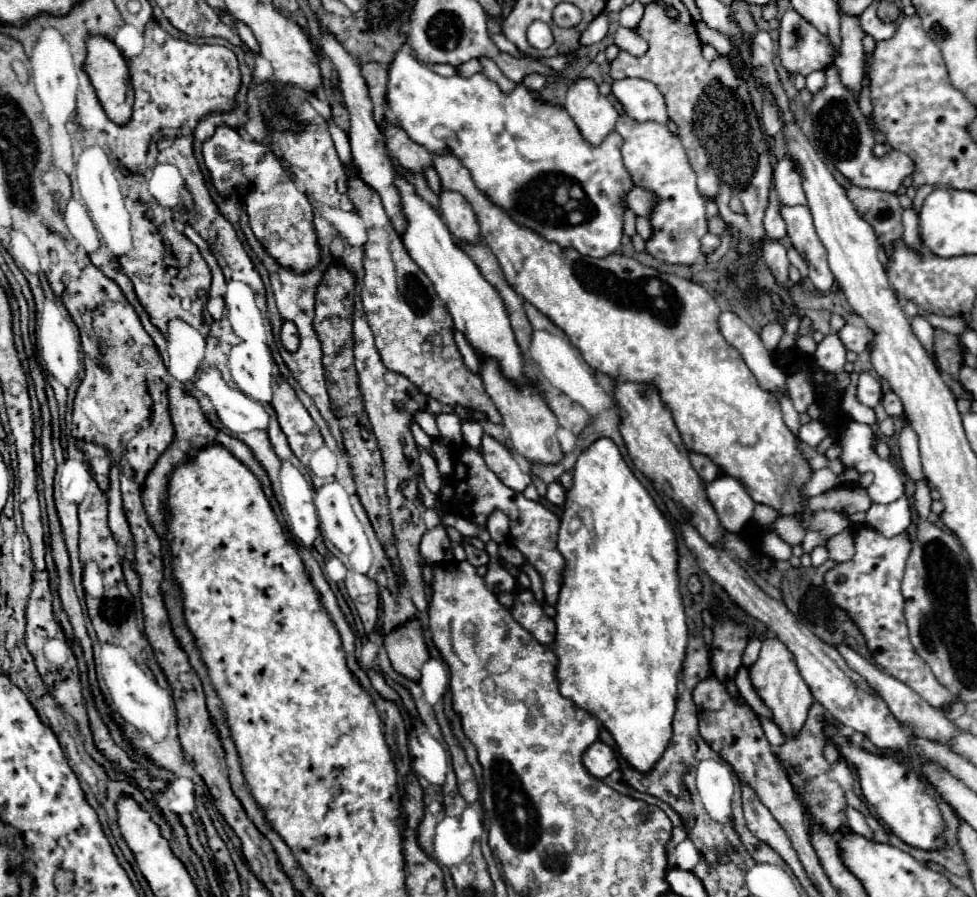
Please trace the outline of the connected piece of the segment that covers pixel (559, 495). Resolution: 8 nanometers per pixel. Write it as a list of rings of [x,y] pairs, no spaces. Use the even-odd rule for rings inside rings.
[[[556,481],[552,485],[548,485],[548,493],[546,493],[546,499],[552,503],[552,505],[564,505],[566,501],[566,493],[562,489],[562,485]]]

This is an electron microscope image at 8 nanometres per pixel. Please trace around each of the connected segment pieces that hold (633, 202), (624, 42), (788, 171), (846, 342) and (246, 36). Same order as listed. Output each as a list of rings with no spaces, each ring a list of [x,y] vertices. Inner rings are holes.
[[[632,187],[632,189],[626,193],[624,203],[626,203],[626,207],[632,209],[636,215],[648,217],[650,207],[652,207],[652,193],[646,191],[646,189],[640,189],[640,187]]]
[[[618,27],[618,31],[614,35],[614,43],[621,50],[628,51],[634,55],[644,55],[648,49],[647,42],[634,29],[624,27]]]
[[[786,157],[774,169],[774,189],[778,191],[782,205],[788,205],[788,207],[806,205],[806,195],[802,191],[798,173],[794,171],[794,163],[790,163],[790,159]]]
[[[846,323],[840,331],[838,331],[838,337],[842,341],[842,345],[848,349],[848,351],[854,351],[854,353],[862,353],[868,343],[872,341],[872,331],[864,325],[854,325],[854,323]]]
[[[238,21],[238,35],[242,37],[242,41],[244,41],[252,51],[258,51],[258,43],[256,43],[256,39],[254,39],[252,31],[250,31],[244,23],[240,23],[240,21]]]

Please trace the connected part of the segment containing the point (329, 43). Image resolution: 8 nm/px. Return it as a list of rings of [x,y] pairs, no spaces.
[[[322,33],[322,51],[332,59],[334,67],[336,67],[336,73],[340,77],[340,87],[344,91],[344,101],[346,101],[346,107],[350,111],[350,147],[352,147],[352,157],[354,157],[354,165],[362,177],[362,181],[374,189],[380,199],[382,199],[382,205],[384,205],[384,211],[392,223],[392,227],[396,229],[398,235],[404,235],[406,227],[408,227],[408,219],[404,215],[404,209],[402,209],[402,197],[400,197],[400,191],[396,189],[396,171],[394,171],[394,165],[386,153],[386,147],[384,147],[384,139],[382,139],[382,133],[372,117],[372,103],[368,99],[368,91],[366,91],[366,83],[364,83],[364,77],[362,77],[362,71],[360,71],[360,65],[350,57],[346,55],[346,49],[332,37],[332,35],[326,35]]]

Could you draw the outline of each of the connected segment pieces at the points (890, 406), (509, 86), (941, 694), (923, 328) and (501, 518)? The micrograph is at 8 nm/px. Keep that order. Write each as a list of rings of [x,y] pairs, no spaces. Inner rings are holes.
[[[892,391],[884,393],[884,395],[882,395],[882,405],[884,405],[884,409],[886,409],[888,415],[904,417],[904,409],[902,409],[902,403],[900,403],[900,399],[898,399],[896,393],[892,393]]]
[[[480,57],[478,61],[480,61],[480,65],[482,65],[482,73],[484,73],[490,81],[494,81],[504,93],[512,93],[512,91],[516,89],[516,83],[510,81],[510,79],[500,71],[500,67],[498,67],[492,59],[488,59],[488,57]]]
[[[858,527],[856,553],[850,561],[832,567],[826,573],[826,587],[834,595],[836,603],[846,609],[850,619],[864,633],[872,657],[882,665],[892,677],[912,687],[924,701],[936,709],[946,709],[952,701],[950,691],[942,687],[930,667],[920,659],[908,639],[908,627],[904,619],[904,599],[900,593],[900,581],[904,577],[904,565],[910,555],[910,541],[906,533],[892,539],[884,539],[870,527]],[[838,577],[844,581],[838,583]]]
[[[916,315],[916,317],[912,319],[912,329],[914,329],[914,335],[920,339],[920,343],[924,345],[924,349],[930,353],[930,349],[932,349],[934,327],[932,327],[922,315]]]
[[[495,510],[488,518],[486,529],[492,537],[492,541],[502,543],[509,535],[510,520],[504,511]]]

